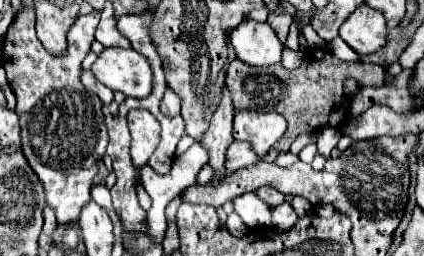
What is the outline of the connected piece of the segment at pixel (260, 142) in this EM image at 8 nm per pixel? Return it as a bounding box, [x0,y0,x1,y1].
[233,109,287,155]

